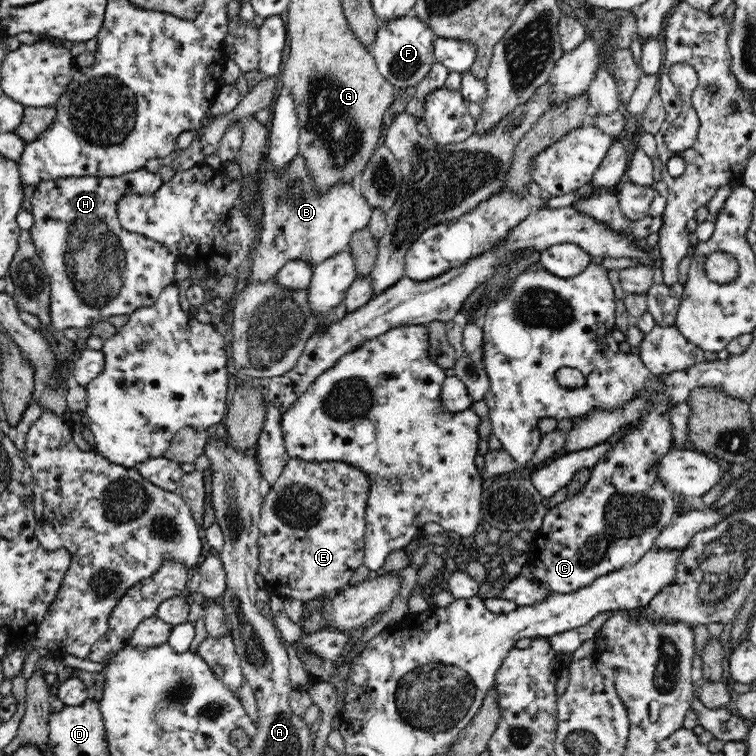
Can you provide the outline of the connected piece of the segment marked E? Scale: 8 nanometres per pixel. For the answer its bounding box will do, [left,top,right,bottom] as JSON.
[257,458,372,602]

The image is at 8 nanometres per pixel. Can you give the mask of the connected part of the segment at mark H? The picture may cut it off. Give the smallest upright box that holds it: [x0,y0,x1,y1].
[27,167,180,340]

